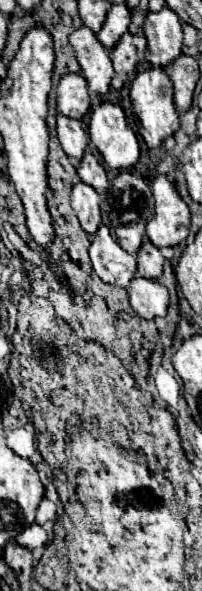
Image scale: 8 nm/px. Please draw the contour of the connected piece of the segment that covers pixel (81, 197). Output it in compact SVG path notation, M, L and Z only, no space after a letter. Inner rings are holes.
M79 182L73 186L71 206L73 206L73 210L81 222L81 228L87 234L95 234L97 228L101 226L99 202L101 202L101 196L97 192L93 192L93 188L89 188L87 184Z

